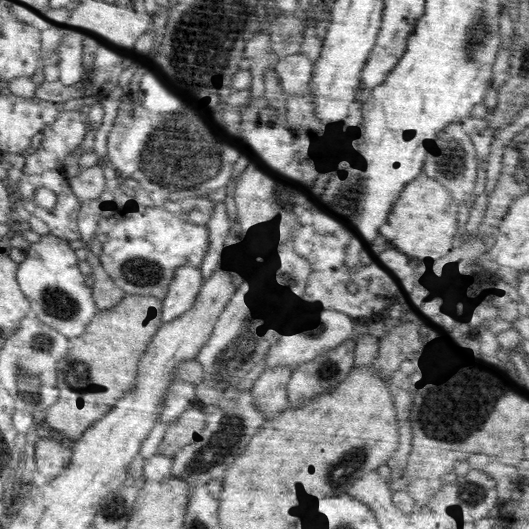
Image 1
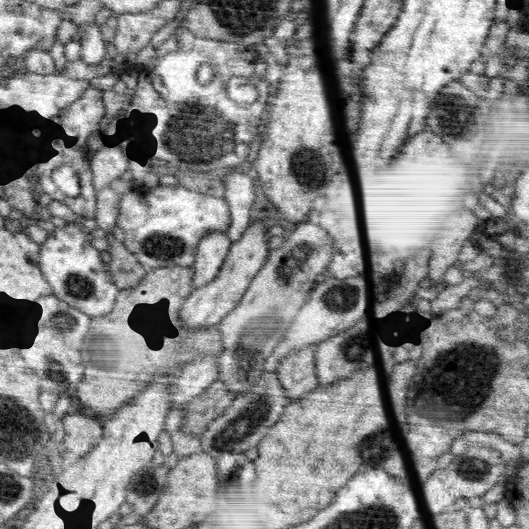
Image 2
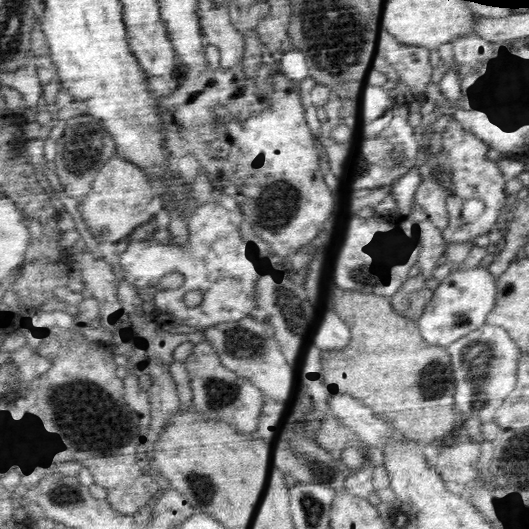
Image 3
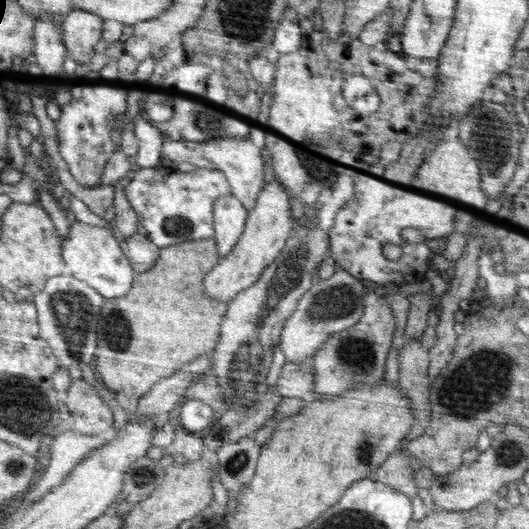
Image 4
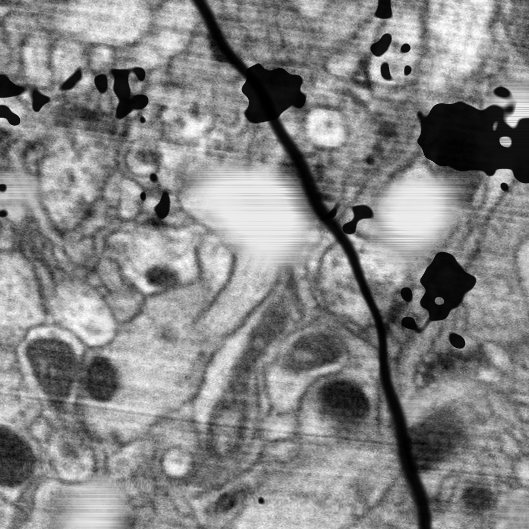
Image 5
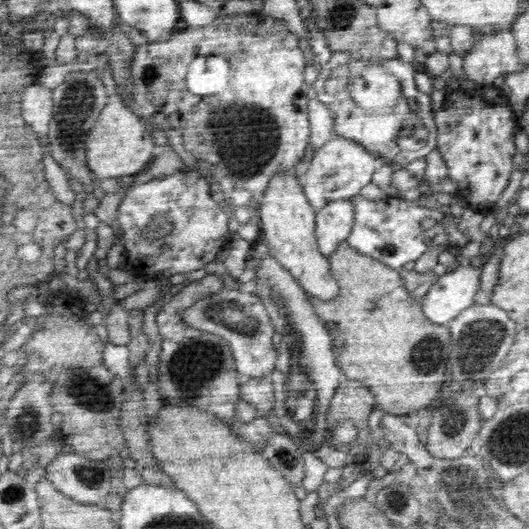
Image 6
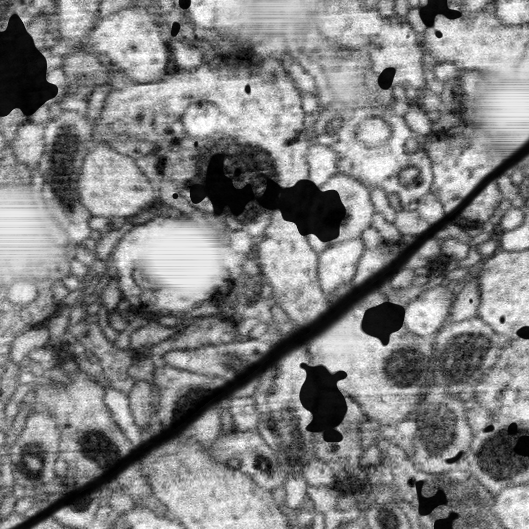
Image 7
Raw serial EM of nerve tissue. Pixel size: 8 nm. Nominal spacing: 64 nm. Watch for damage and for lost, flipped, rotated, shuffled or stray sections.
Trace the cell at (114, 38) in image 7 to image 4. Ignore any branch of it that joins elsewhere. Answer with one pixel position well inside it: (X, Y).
(423, 36)

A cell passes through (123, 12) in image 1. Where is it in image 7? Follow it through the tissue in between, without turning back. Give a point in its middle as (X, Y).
(482, 44)

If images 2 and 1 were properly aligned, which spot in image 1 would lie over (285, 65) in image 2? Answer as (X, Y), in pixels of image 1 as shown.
(233, 122)

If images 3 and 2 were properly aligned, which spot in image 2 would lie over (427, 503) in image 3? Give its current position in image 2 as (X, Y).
(114, 472)

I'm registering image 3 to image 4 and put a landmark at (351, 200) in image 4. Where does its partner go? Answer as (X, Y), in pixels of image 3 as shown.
(236, 246)

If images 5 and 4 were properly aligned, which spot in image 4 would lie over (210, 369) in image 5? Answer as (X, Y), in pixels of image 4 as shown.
(225, 323)

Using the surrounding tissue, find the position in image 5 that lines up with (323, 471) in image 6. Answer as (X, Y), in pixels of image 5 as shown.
(194, 506)

